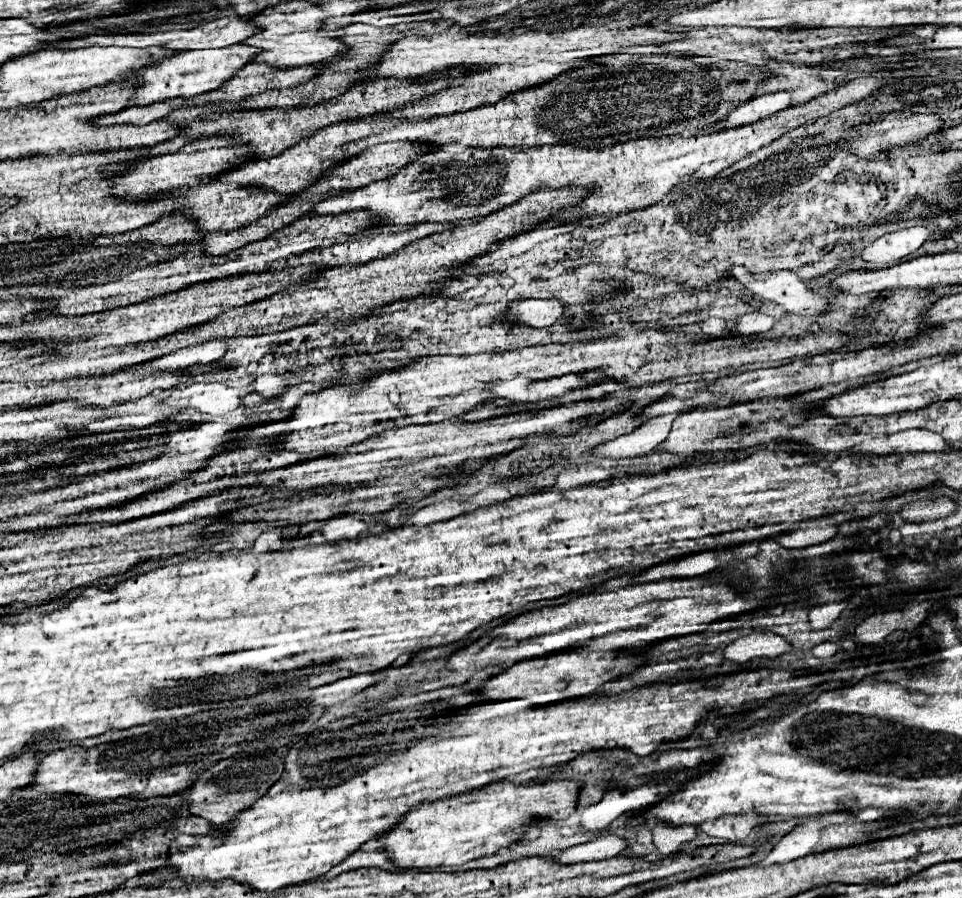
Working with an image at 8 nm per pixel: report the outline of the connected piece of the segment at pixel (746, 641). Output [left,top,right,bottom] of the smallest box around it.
[725,631,793,663]

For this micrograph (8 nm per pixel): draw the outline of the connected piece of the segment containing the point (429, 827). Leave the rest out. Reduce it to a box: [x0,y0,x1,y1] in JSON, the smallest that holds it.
[379,781,577,869]

